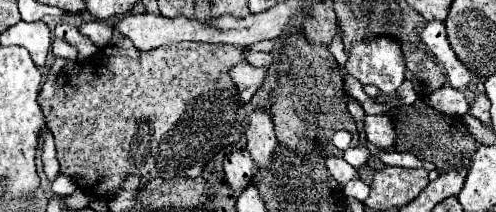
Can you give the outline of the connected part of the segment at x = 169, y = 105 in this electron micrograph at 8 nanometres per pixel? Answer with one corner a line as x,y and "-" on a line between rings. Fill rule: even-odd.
114,28
114,36
110,40
108,46
100,48
96,52
96,56
92,56
92,60
88,62
78,62
78,60
64,60
64,58
54,58
54,64
48,68
48,76
38,92
38,104
46,116
46,126
54,136
56,142
56,156
60,162
60,170
70,176
80,190
86,190
90,196
114,196
116,192
120,192
120,186
128,174
138,174
142,178
140,184
140,192
144,188
144,184
160,184
160,180
208,180
208,184
228,184
224,180
224,170
222,170
222,160
224,156
234,150
236,142
240,140
246,122
248,122
248,114
244,110
244,104
236,92
236,86
232,84
232,80
228,78
228,70
244,60
244,52
242,48
236,46
226,46
226,44
196,44
196,42
182,42
182,44
168,44
168,46
160,46
148,52
140,52
126,36
120,36
120,32
116,32
-
58,76
64,76
64,84
58,86
56,80

